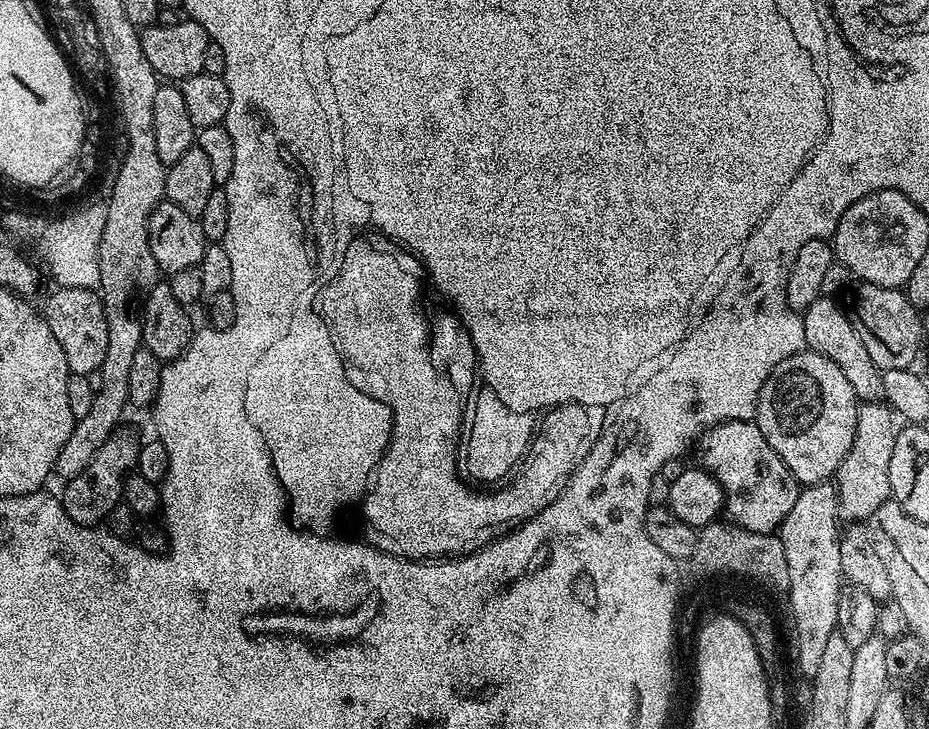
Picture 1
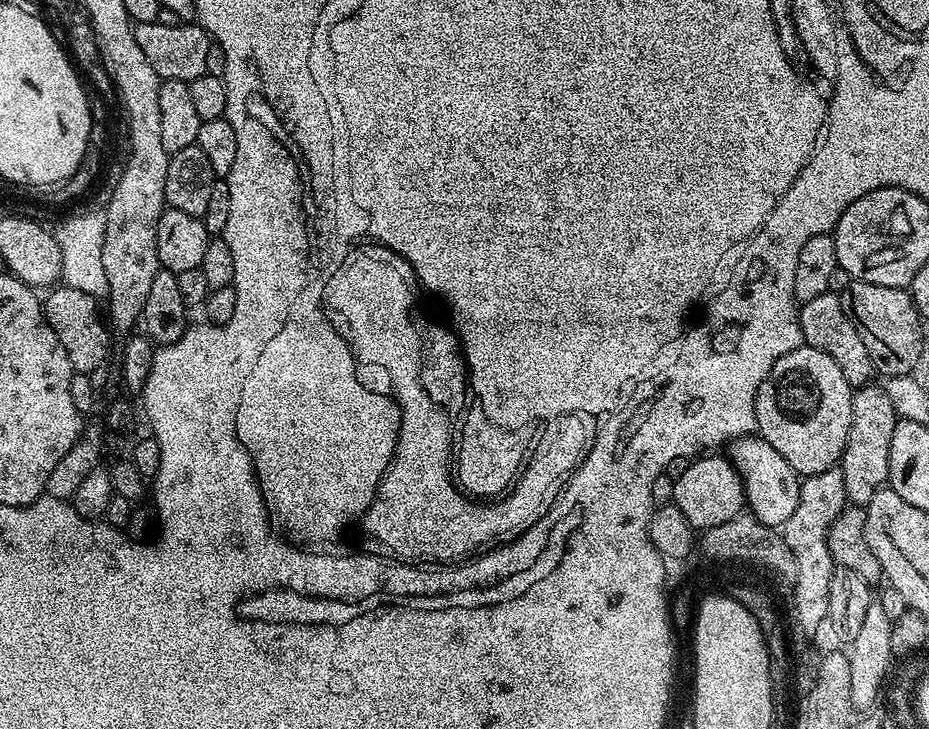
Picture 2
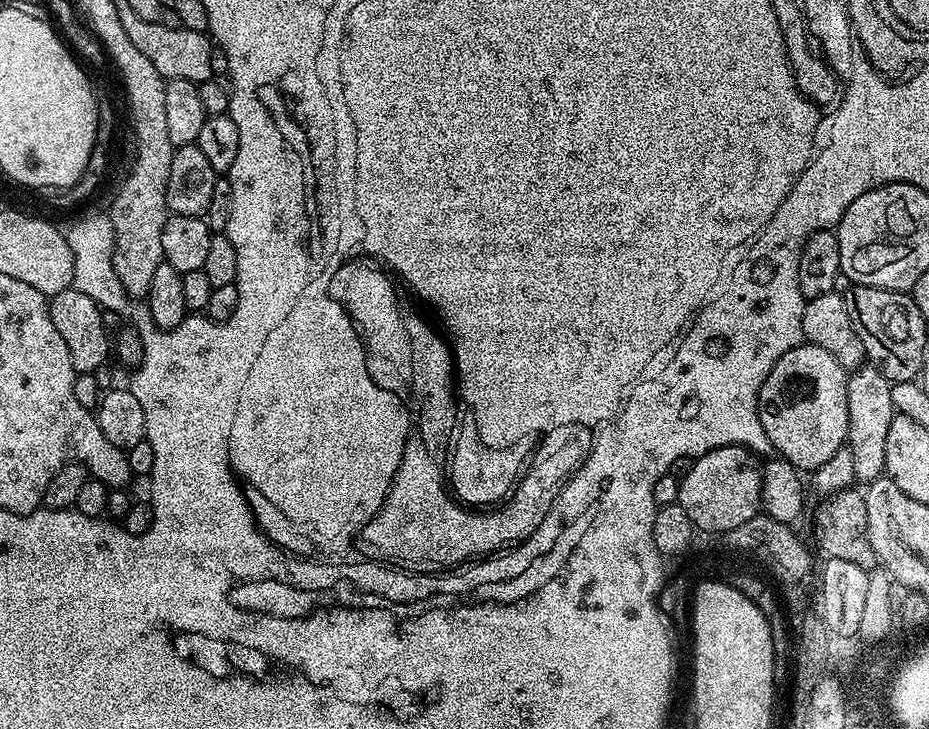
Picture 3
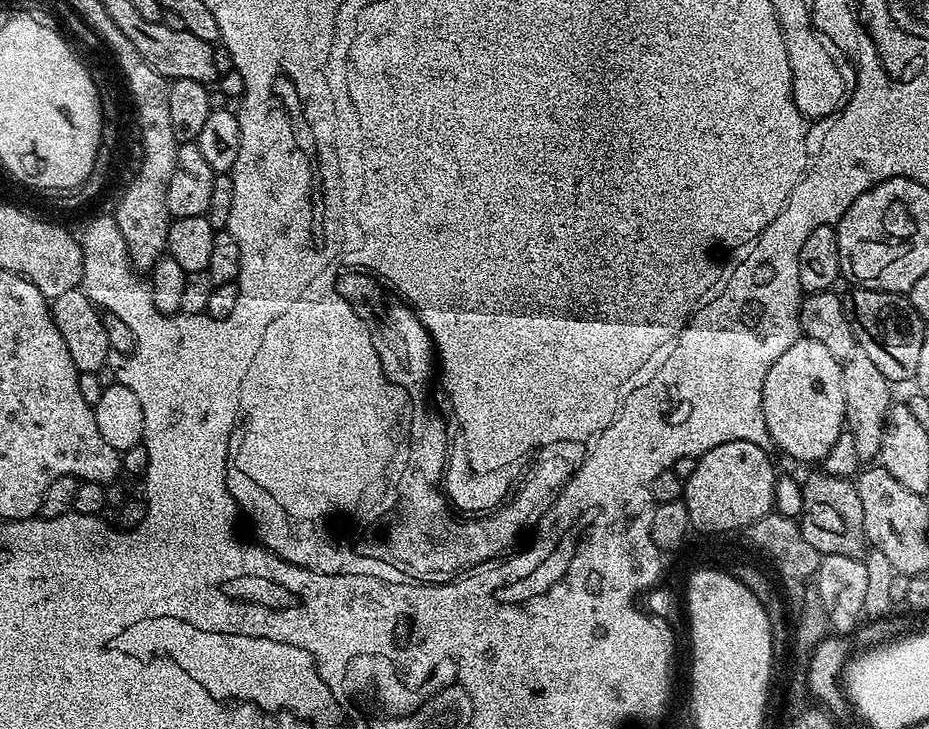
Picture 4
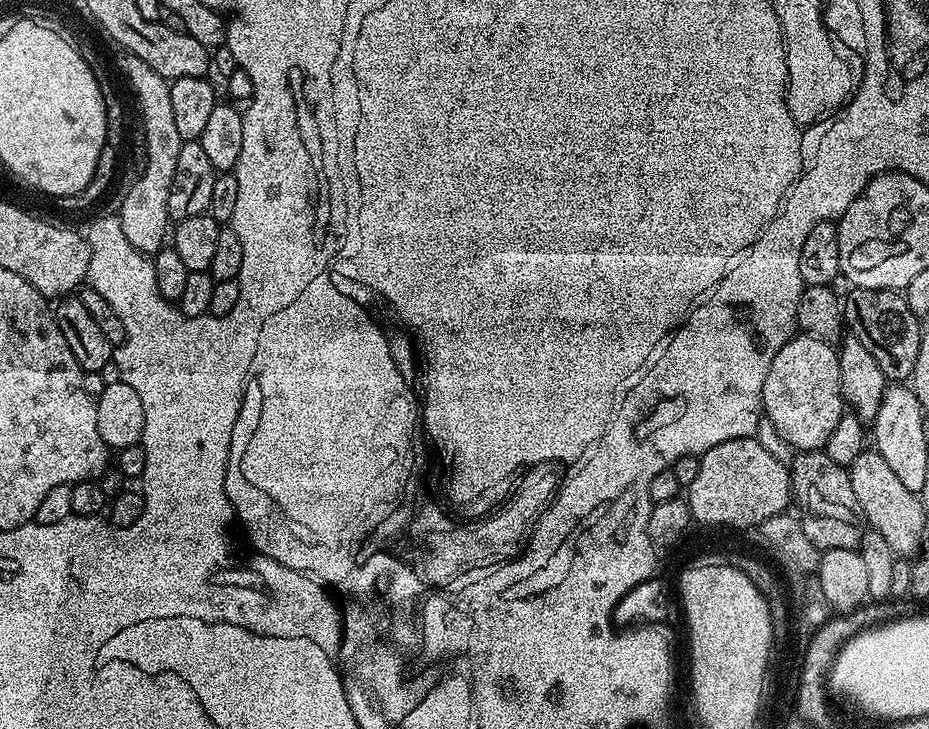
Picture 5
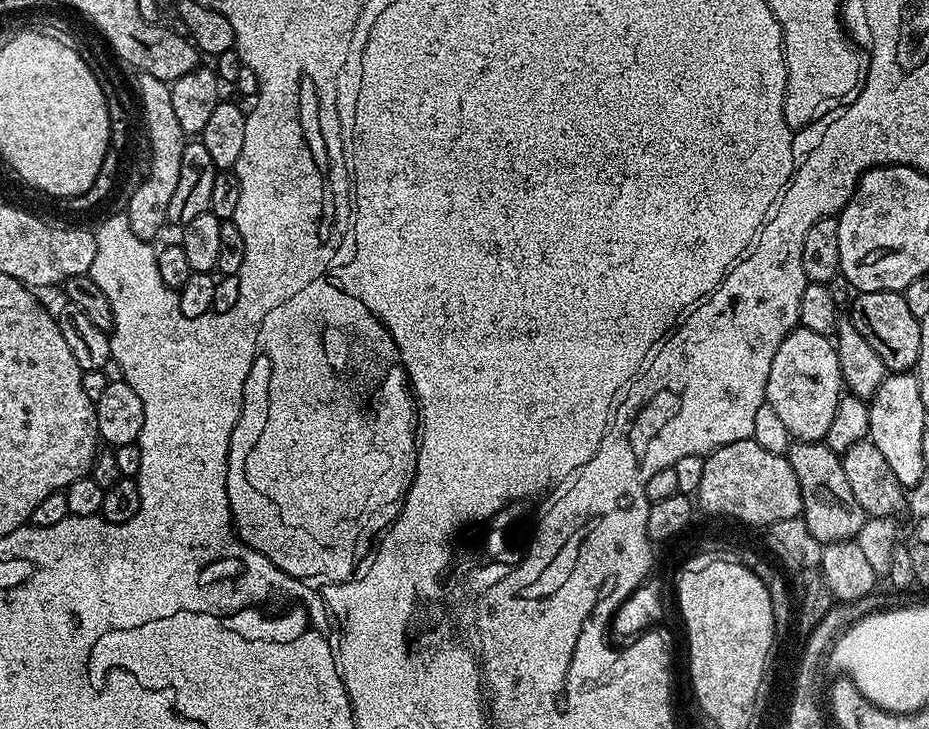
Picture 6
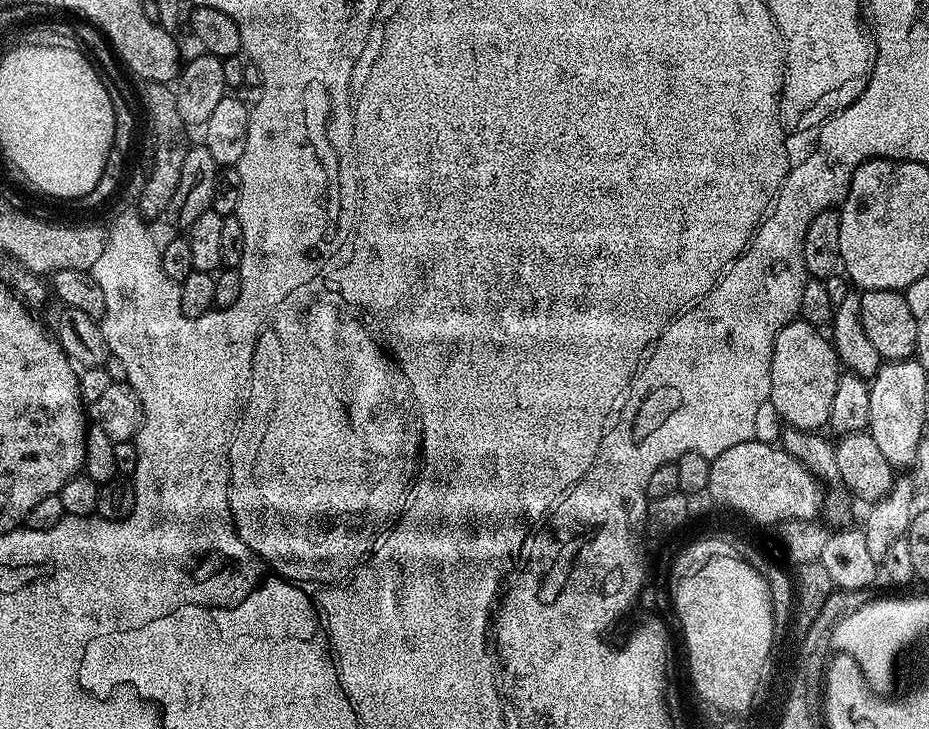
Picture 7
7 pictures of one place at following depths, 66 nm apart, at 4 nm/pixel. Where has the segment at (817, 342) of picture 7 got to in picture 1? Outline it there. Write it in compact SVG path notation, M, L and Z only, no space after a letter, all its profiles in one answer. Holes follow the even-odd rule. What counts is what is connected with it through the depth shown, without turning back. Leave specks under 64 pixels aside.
M805 350L786 358L766 378L760 396L756 399L754 423L762 430L766 442L774 446L774 454L786 462L792 477L801 485L822 484L835 477L846 450L854 442L856 429L856 409L858 401L850 382L842 375L842 370L822 354Z

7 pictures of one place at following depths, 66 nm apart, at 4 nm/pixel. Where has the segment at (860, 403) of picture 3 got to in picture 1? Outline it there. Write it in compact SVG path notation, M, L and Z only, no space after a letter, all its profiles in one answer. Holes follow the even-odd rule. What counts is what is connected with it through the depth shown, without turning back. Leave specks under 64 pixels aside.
M869 400L857 407L854 442L850 450L846 450L846 458L842 458L834 477L841 521L867 522L874 510L878 510L882 502L890 499L890 457L894 451L897 431L898 420L888 404L880 400Z

